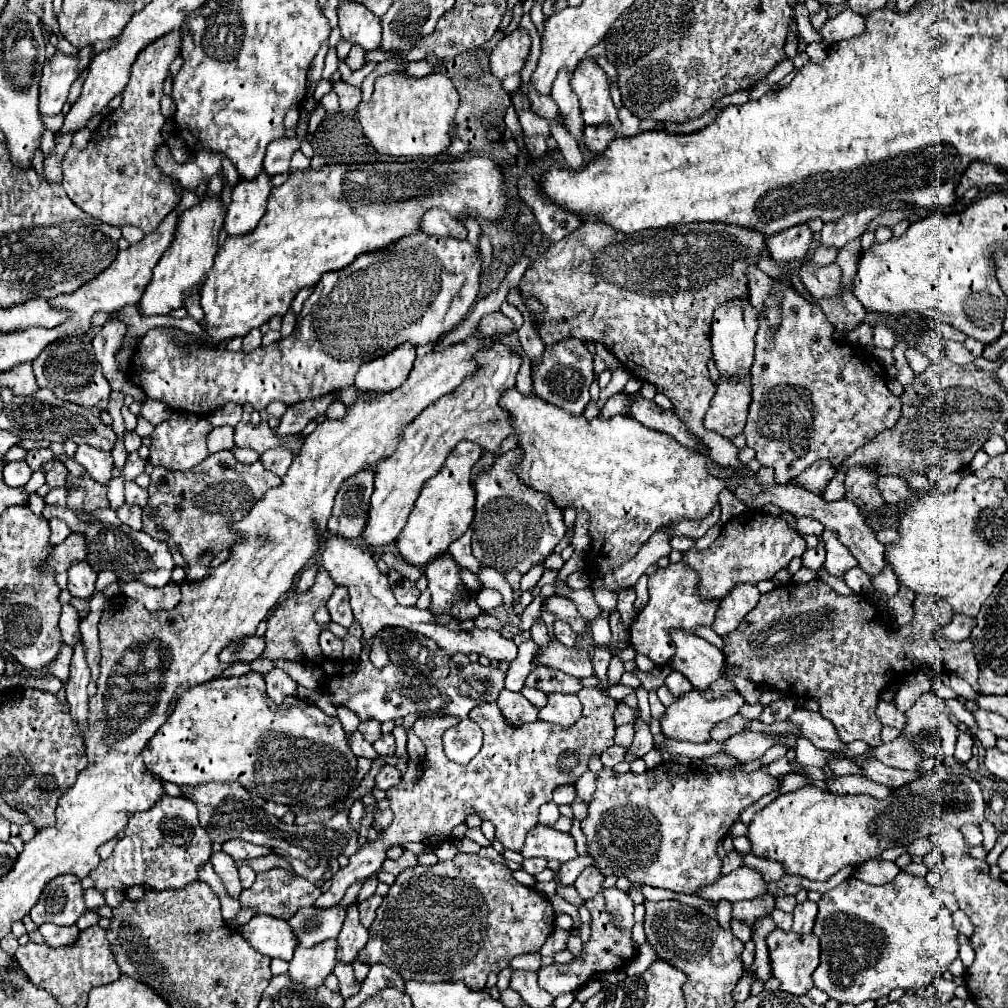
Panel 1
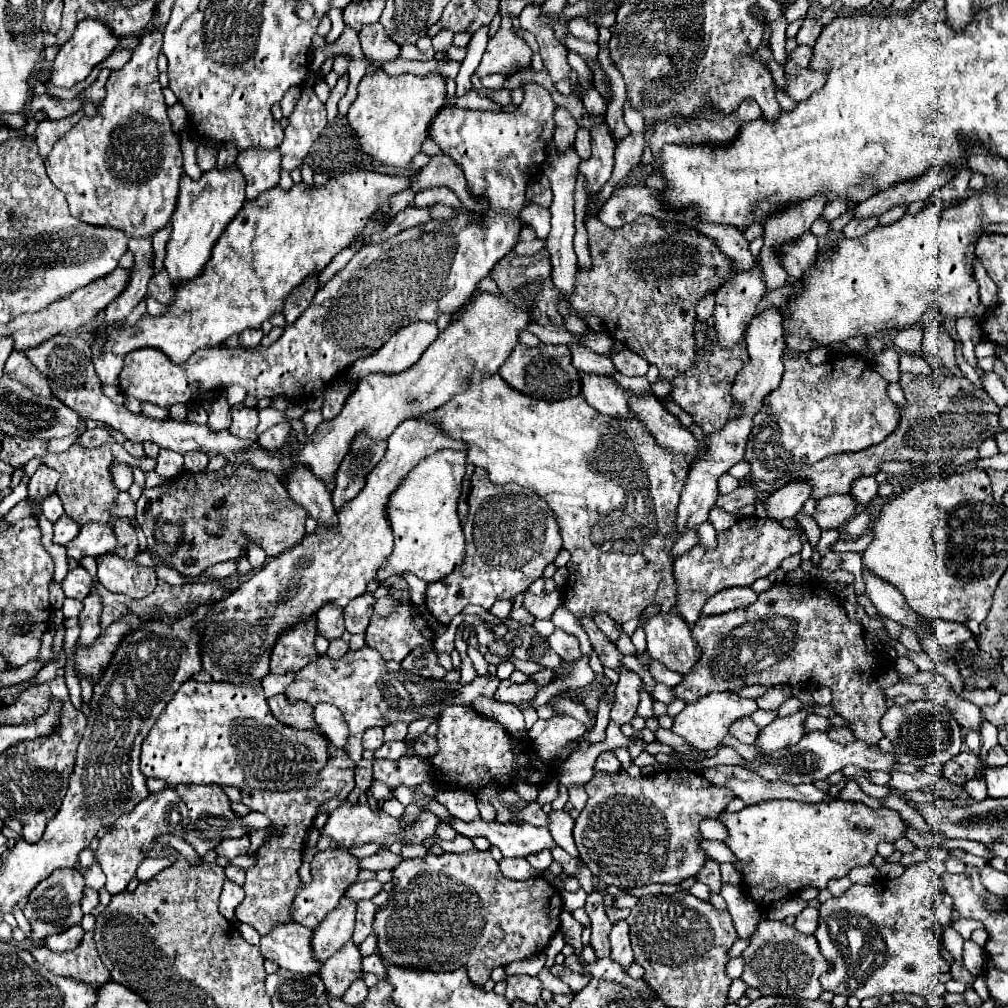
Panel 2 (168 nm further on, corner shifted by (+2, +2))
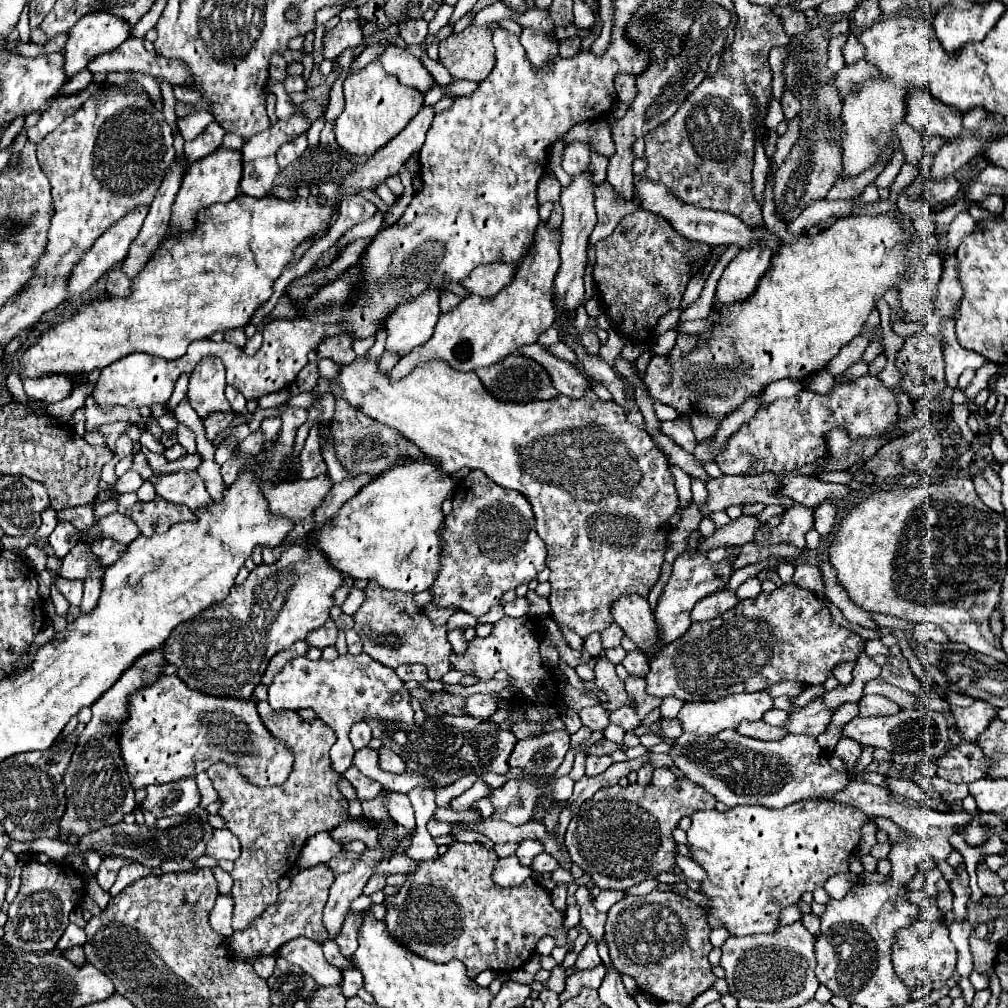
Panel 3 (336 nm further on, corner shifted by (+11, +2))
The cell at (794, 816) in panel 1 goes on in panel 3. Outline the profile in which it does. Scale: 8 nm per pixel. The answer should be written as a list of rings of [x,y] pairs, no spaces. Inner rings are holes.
[[[800,801],[800,803],[792,803],[788,807],[782,807],[782,809],[770,809],[770,807],[760,807],[760,805],[744,805],[744,807],[732,807],[728,809],[726,813],[720,813],[716,809],[712,811],[698,811],[692,815],[692,827],[686,831],[688,835],[688,849],[692,853],[692,859],[706,869],[708,873],[708,879],[700,885],[702,887],[702,893],[706,893],[712,903],[708,905],[708,923],[716,929],[720,925],[728,927],[730,935],[752,935],[752,933],[772,933],[776,927],[778,927],[778,915],[784,907],[788,905],[794,905],[798,903],[800,895],[804,891],[814,891],[818,887],[824,885],[824,881],[832,875],[838,875],[838,873],[848,873],[848,861],[850,861],[850,855],[856,851],[856,847],[860,845],[860,839],[862,839],[862,827],[864,823],[868,821],[874,821],[872,817],[864,815],[860,809],[852,807],[852,805],[840,805],[840,803],[830,803],[830,801]]]

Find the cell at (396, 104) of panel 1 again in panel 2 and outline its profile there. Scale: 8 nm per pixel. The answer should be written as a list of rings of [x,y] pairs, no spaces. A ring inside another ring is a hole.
[[[375,71],[361,79],[357,87],[357,99],[347,113],[347,121],[367,155],[385,165],[407,167],[421,151],[423,141],[427,141],[429,123],[441,111],[445,99],[445,79],[439,73],[429,73],[425,77],[403,73],[391,77],[383,71]]]

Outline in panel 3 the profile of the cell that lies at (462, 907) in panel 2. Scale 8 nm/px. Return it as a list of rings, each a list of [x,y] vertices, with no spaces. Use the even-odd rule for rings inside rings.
[[[452,843],[452,845],[448,847],[448,851],[446,851],[444,855],[440,855],[438,859],[418,861],[418,863],[416,863],[416,869],[414,869],[412,873],[406,873],[406,881],[404,881],[402,887],[398,887],[398,893],[394,893],[394,895],[390,895],[390,897],[384,899],[384,905],[386,905],[384,923],[386,923],[386,927],[388,927],[388,933],[390,933],[400,945],[408,947],[412,953],[416,953],[416,955],[420,955],[420,957],[424,957],[424,959],[428,959],[428,961],[434,961],[434,963],[446,963],[446,961],[452,961],[452,959],[462,961],[462,963],[466,965],[466,971],[468,971],[466,975],[468,975],[470,979],[476,979],[476,975],[482,973],[482,971],[486,971],[486,969],[492,969],[492,971],[506,971],[506,969],[508,969],[508,971],[514,971],[514,969],[520,969],[520,967],[534,955],[536,943],[538,943],[538,939],[544,937],[544,935],[552,935],[552,937],[556,937],[556,943],[558,943],[558,945],[564,945],[564,943],[566,943],[566,933],[564,933],[564,929],[562,929],[562,919],[564,919],[564,915],[558,913],[558,911],[552,907],[550,893],[548,893],[540,883],[536,883],[534,879],[526,879],[520,887],[500,887],[500,885],[496,885],[496,883],[492,881],[492,877],[490,877],[492,867],[494,867],[496,861],[498,861],[496,853],[494,853],[492,849],[486,849],[486,847],[478,845],[478,843],[472,843],[472,845],[470,845],[470,843]]]

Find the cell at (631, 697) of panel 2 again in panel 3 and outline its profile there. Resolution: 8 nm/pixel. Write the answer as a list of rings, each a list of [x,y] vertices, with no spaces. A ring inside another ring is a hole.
[[[628,705],[628,707],[620,707],[616,711],[610,711],[610,723],[620,725],[624,731],[632,731],[640,725],[640,719],[636,717],[634,709]]]

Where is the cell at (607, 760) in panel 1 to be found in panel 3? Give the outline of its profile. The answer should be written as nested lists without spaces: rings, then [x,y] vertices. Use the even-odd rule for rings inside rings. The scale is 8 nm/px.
[[[586,755],[586,775],[588,777],[596,777],[600,773],[604,773],[608,767],[612,765],[612,759],[608,755]]]

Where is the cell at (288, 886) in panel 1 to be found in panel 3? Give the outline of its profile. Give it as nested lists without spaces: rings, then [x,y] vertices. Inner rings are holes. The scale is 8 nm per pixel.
[[[258,701],[256,707],[272,735],[284,739],[294,751],[296,763],[288,781],[278,787],[254,787],[234,767],[224,763],[212,765],[206,771],[218,791],[218,797],[224,801],[218,815],[224,817],[226,827],[242,845],[242,853],[234,861],[234,871],[230,873],[234,879],[234,931],[244,931],[244,927],[248,927],[248,923],[264,911],[264,907],[276,903],[276,895],[280,893],[278,881],[294,869],[306,839],[320,831],[332,831],[338,827],[340,817],[348,815],[348,801],[338,789],[342,775],[332,769],[328,755],[336,741],[332,729],[322,719],[306,721],[296,711],[272,711],[266,701]]]

